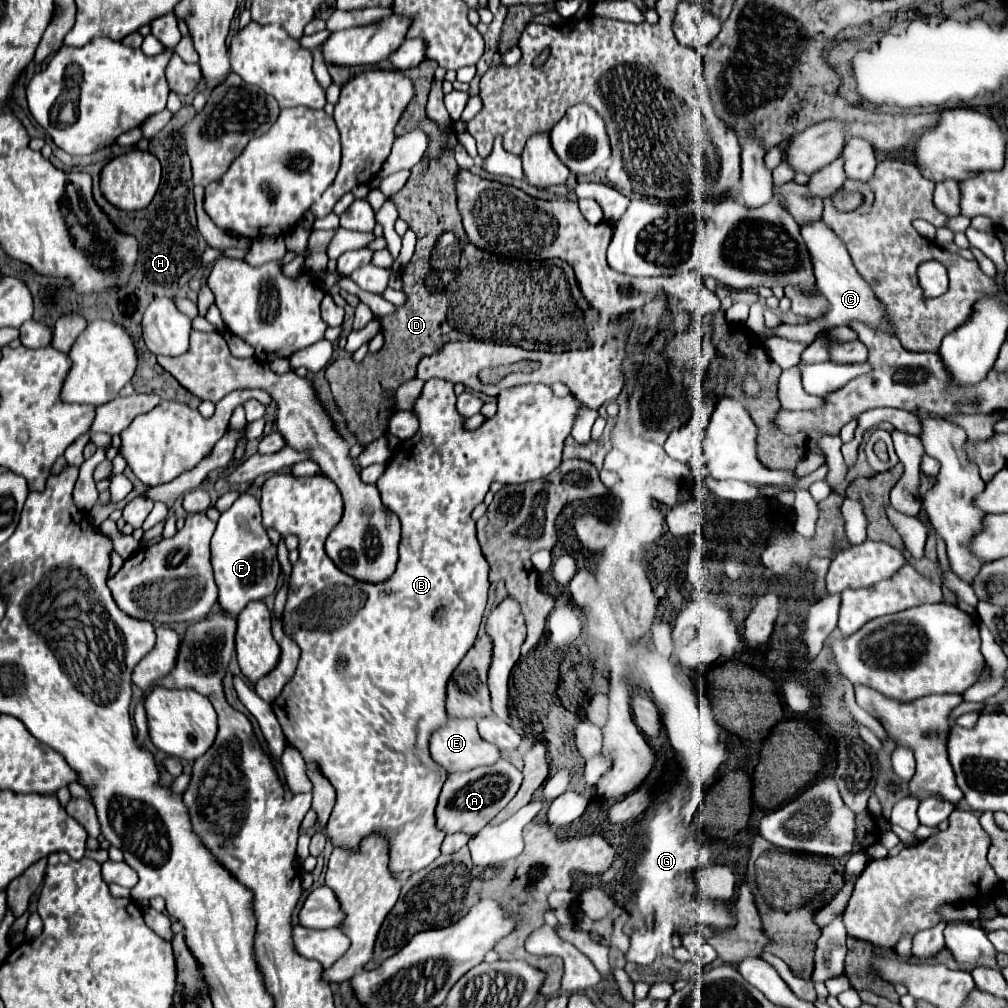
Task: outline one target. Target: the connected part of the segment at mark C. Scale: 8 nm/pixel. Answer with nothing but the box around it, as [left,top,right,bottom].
[745,220,894,344]

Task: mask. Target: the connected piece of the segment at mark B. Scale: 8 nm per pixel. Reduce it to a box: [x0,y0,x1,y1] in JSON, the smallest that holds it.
[260,378,582,872]

